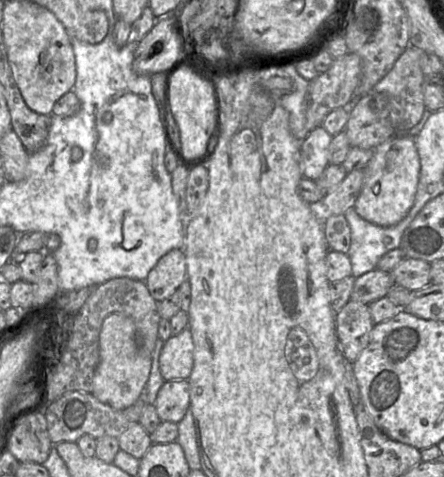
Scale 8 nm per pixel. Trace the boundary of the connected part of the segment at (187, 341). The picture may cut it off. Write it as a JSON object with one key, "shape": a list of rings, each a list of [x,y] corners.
{"shape":[[[189,328],[171,336],[160,353],[159,368],[164,381],[189,379],[194,366],[194,343]]]}

